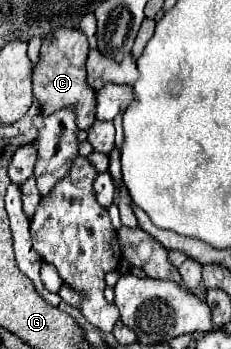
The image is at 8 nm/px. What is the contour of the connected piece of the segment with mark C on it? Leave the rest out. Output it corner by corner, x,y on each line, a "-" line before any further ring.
57,29
51,37
43,39
39,61
33,65
33,97
41,105
43,115
51,115
57,107
71,107
75,111
75,123
87,131
95,121
95,91
87,83
87,61
89,45
87,37
79,29

